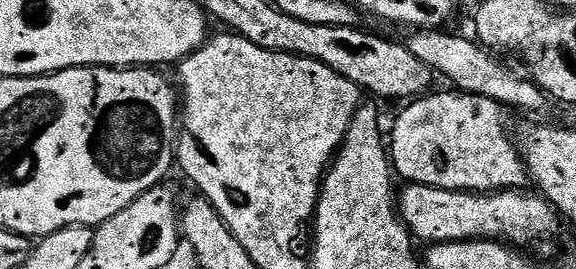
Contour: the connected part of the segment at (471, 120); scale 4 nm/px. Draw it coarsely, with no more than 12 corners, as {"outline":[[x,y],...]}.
{"outline":[[457,90],[405,105],[388,132],[403,181],[522,190],[501,104]]}

